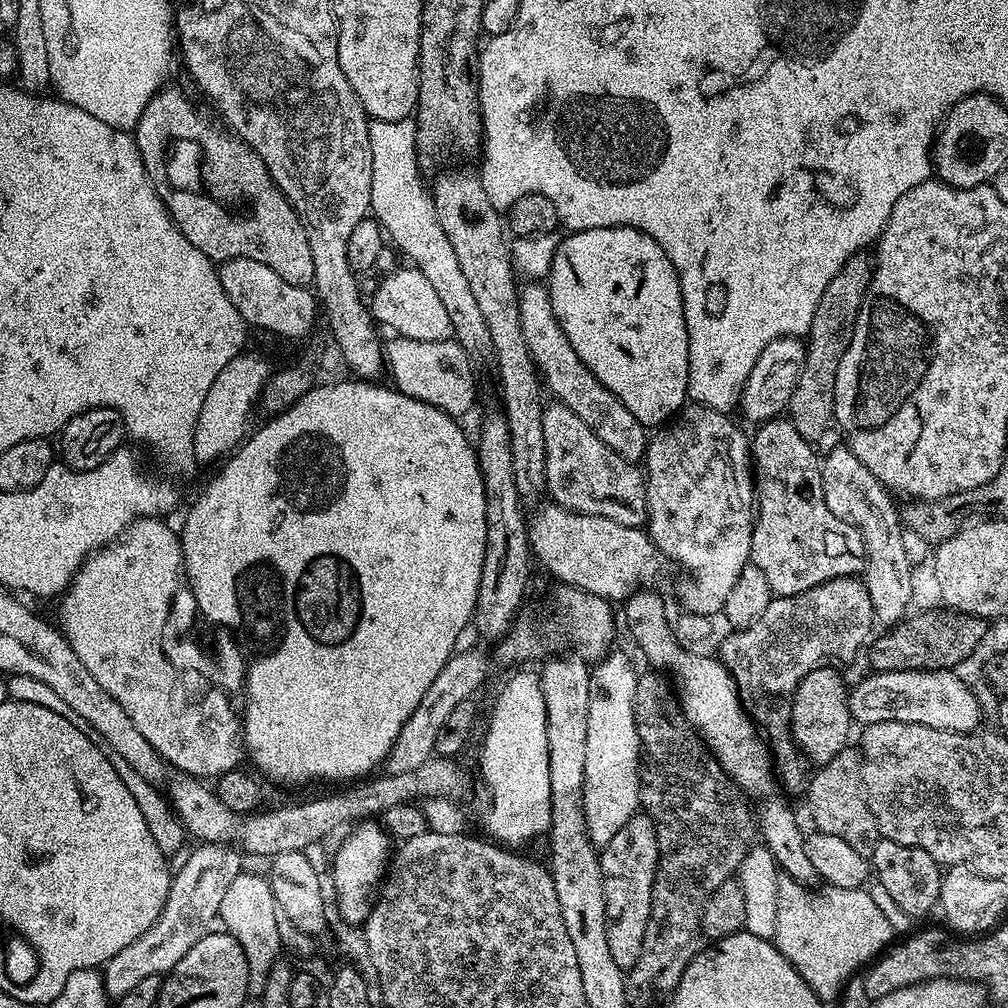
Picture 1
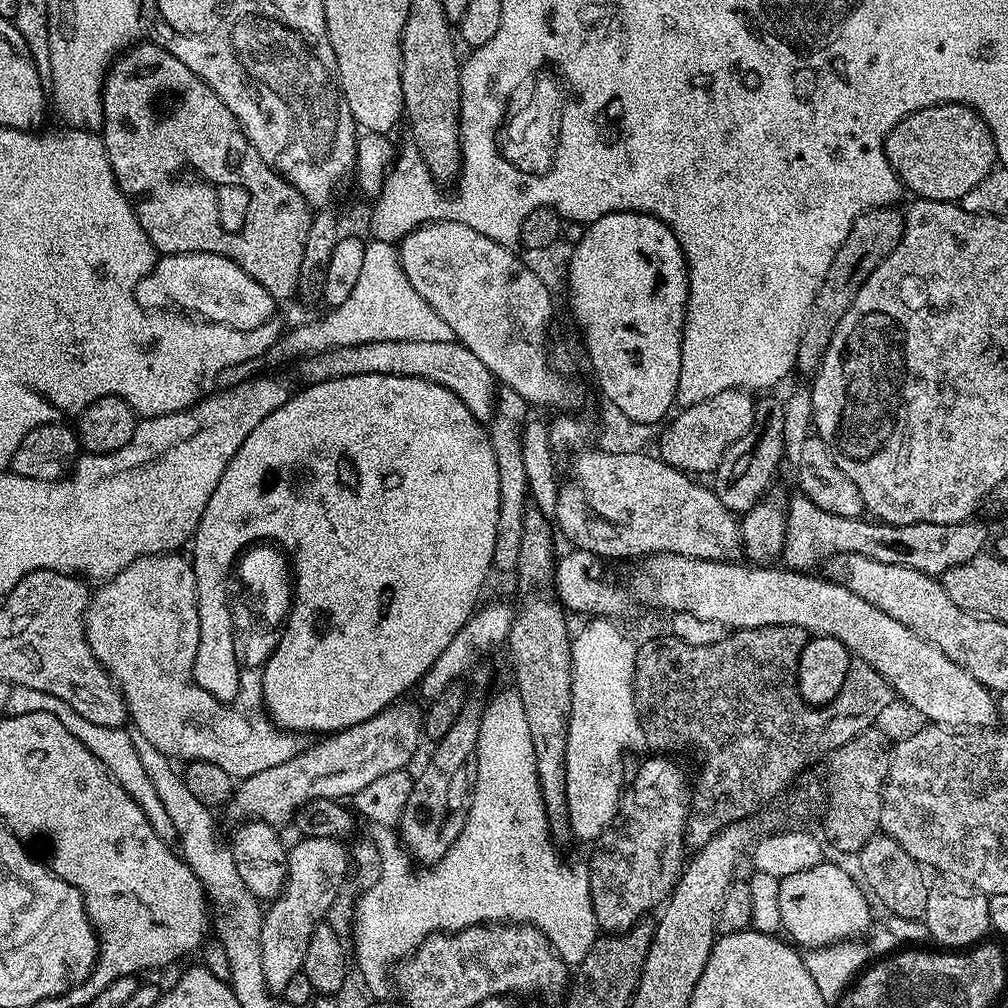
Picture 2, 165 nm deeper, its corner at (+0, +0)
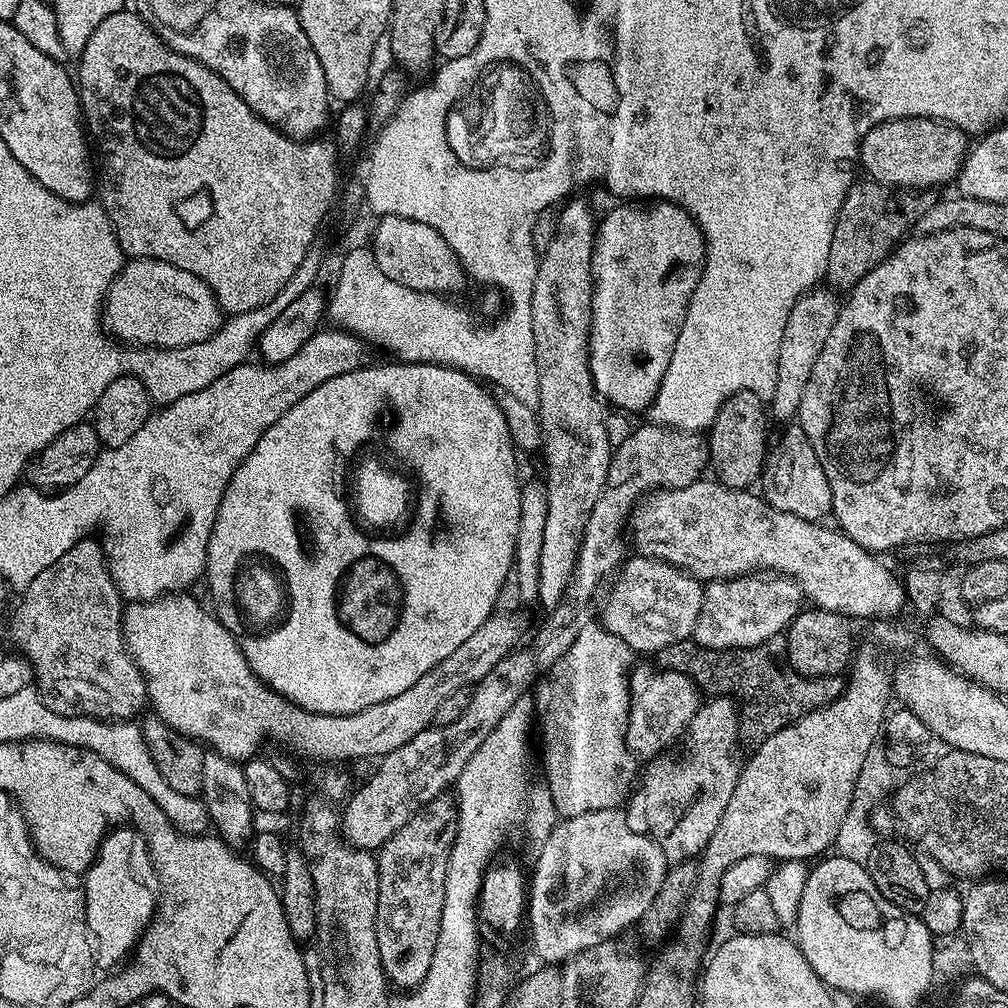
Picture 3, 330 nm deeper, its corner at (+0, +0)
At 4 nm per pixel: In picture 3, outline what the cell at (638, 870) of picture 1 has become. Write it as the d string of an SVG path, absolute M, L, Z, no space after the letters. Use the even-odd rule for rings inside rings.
M713 696L705 699L701 703L700 708L694 714L694 718L688 724L688 731L686 733L686 741L688 740L688 756L684 756L681 760L675 760L672 754L661 754L647 765L648 777L644 780L644 820L648 823L646 827L647 835L651 836L656 841L657 846L664 852L664 856L669 862L679 862L681 860L690 860L697 857L703 852L705 846L710 842L710 834L714 834L714 829L718 827L718 818L722 818L722 810L726 810L726 802L730 802L730 794L734 794L734 786L740 777L740 770L742 767L741 757L736 757L736 736L741 735L740 730L740 713L738 705L730 696Z

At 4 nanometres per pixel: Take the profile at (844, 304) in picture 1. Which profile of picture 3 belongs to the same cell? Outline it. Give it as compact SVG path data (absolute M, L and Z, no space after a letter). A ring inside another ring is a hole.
M871 178L857 179L850 186L836 217L830 242L827 283L836 290L851 290L875 264L893 251L905 235L903 232L911 229L922 218L922 214L934 206L937 198L937 193L932 190L894 188Z

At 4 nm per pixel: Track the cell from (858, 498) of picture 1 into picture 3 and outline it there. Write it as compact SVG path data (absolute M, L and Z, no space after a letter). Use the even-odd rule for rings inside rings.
M789 423L785 428L788 429L781 434L780 441L773 448L771 445L770 456L780 464L788 463L788 468L773 470L772 477L768 480L766 499L769 504L786 514L794 514L798 518L813 522L823 521L825 519L823 516L827 517L832 510L830 484L826 482L826 474L820 463L816 461L814 446L810 446L799 423Z

